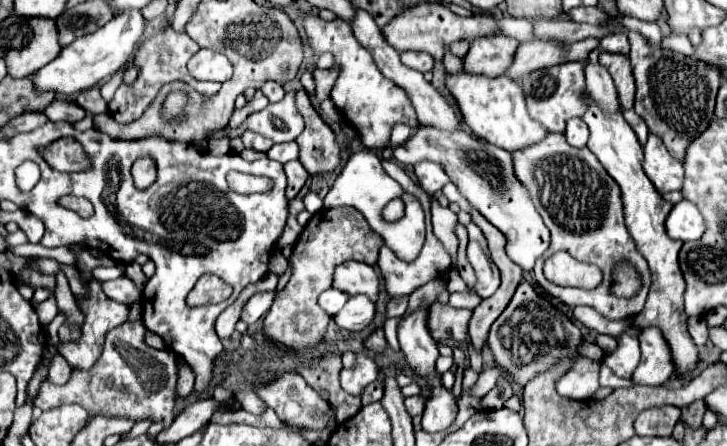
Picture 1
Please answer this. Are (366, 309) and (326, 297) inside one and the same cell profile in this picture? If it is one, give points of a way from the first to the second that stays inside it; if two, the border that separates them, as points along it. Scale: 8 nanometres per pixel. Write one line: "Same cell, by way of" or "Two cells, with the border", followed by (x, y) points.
Two cells, with the border (332, 318), (336, 316), (336, 314), (338, 314), (338, 312), (340, 312), (342, 308), (344, 308), (344, 306), (348, 303), (348, 300), (351, 297)

